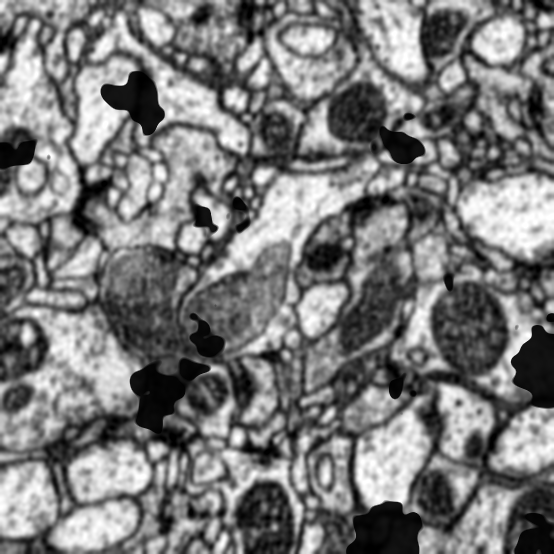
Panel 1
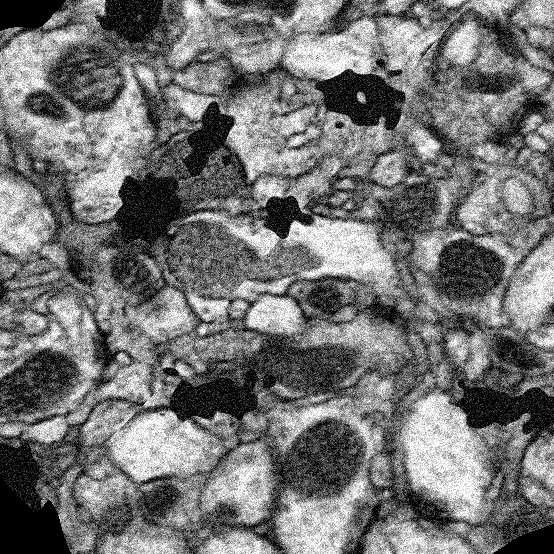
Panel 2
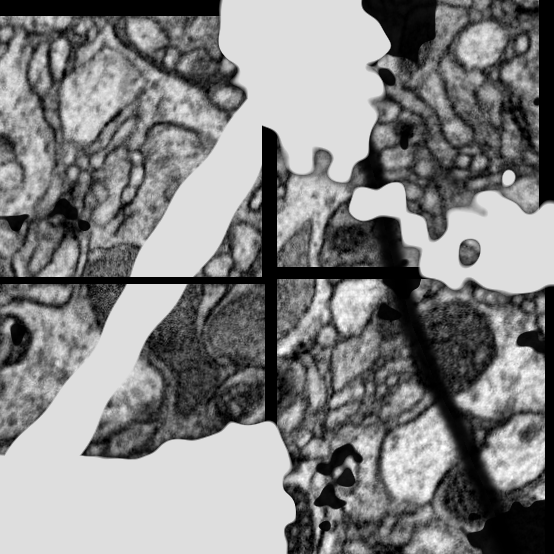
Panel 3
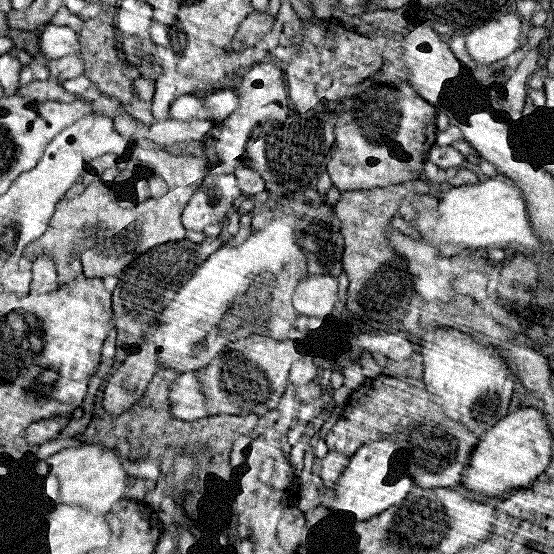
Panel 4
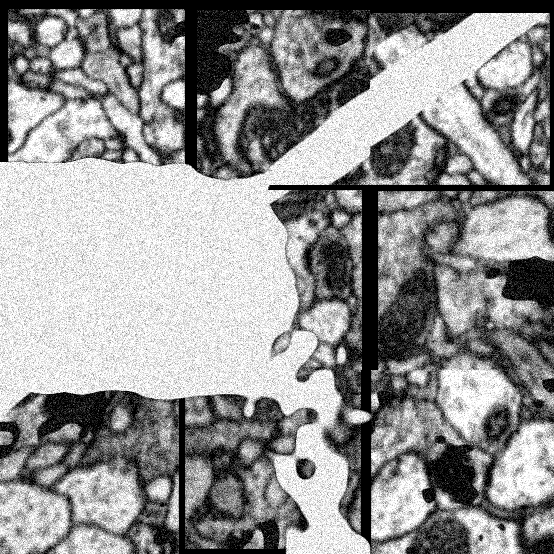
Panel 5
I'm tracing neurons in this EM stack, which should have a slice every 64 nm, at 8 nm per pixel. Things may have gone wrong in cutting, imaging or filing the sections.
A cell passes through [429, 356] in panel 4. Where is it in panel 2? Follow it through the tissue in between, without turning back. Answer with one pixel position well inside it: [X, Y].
[240, 489]

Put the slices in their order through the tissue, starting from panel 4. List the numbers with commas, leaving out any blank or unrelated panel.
4, 5, 2, 1, 3

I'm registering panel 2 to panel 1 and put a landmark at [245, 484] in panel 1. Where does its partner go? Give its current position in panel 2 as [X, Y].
[67, 348]

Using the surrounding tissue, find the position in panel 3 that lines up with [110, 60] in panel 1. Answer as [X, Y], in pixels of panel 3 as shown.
[94, 66]

